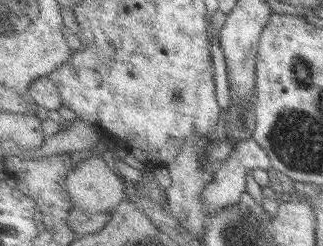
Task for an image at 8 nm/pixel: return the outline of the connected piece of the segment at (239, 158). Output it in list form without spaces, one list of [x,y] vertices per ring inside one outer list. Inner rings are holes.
[[[251,138],[239,142],[234,153],[217,171],[215,181],[205,189],[205,204],[209,214],[217,214],[228,206],[241,204],[241,196],[247,193],[247,176],[255,169],[270,171],[273,161],[269,152],[257,140]]]

